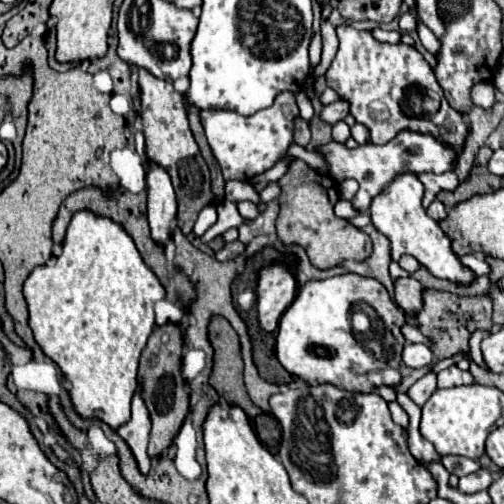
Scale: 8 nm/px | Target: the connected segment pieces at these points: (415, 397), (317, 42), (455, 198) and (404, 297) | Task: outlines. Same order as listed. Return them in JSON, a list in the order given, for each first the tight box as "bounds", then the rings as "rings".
[{"bounds":[407,372,437,406],"rings":[[[433,372],[425,374],[423,378],[419,378],[419,380],[407,390],[409,398],[411,398],[417,406],[423,406],[423,404],[429,400],[429,396],[437,390],[435,382],[437,382],[437,380],[435,380],[435,374],[433,374]]]},{"bounds":[309,32,321,68],"rings":[[[315,32],[311,38],[311,46],[309,46],[309,58],[311,58],[311,68],[319,62],[321,58],[321,34]]]},{"bounds":[437,146,503,208],"rings":[[[481,146],[479,154],[475,158],[475,164],[469,172],[469,178],[465,182],[461,182],[453,192],[447,192],[447,190],[439,192],[437,200],[441,200],[445,204],[445,208],[453,208],[455,204],[469,200],[475,194],[487,194],[487,192],[499,190],[503,186],[503,178],[495,176],[487,170],[487,162],[489,162],[491,154],[493,154],[493,150],[489,146]]]},{"bounds":[395,276,423,316],"rings":[[[411,276],[395,280],[395,300],[405,314],[409,314],[409,316],[417,314],[423,306],[423,288],[421,288],[421,284]]]}]

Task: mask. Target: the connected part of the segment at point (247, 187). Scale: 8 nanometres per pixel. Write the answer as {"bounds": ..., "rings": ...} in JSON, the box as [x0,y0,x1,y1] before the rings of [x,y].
{"bounds":[225,180,265,212],"rings":[[[227,180],[225,182],[225,198],[239,202],[239,200],[251,200],[259,206],[259,212],[265,210],[265,204],[259,202],[259,194],[253,190],[249,182],[239,182],[239,180]]]}

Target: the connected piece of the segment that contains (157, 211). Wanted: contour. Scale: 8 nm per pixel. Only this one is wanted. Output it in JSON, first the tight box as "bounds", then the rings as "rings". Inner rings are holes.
{"bounds":[147,166,177,246],"rings":[[[151,166],[147,172],[147,218],[151,236],[155,242],[165,246],[171,236],[171,226],[177,214],[175,190],[169,174],[161,166]]]}

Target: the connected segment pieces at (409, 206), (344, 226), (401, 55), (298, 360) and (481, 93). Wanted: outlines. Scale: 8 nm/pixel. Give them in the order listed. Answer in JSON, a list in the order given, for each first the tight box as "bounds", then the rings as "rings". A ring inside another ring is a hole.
[{"bounds":[369,172,475,284],"rings":[[[403,172],[397,174],[391,182],[387,182],[387,186],[383,186],[383,190],[371,200],[369,212],[373,226],[391,240],[393,248],[391,258],[399,260],[399,256],[409,254],[417,258],[425,268],[429,268],[429,272],[437,278],[447,278],[463,284],[471,282],[475,274],[469,268],[461,266],[457,256],[451,252],[451,240],[441,232],[439,224],[427,216],[427,212],[421,206],[421,198],[423,198],[423,184],[419,182],[417,174]]]},{"bounds":[277,158,371,268],"rings":[[[295,158],[285,176],[277,182],[281,188],[279,194],[279,218],[277,218],[277,236],[283,244],[301,244],[313,266],[317,268],[331,268],[343,260],[363,262],[371,254],[371,238],[355,228],[349,220],[335,216],[333,206],[339,200],[337,182],[331,176],[319,172],[301,172],[301,160]]]},{"bounds":[325,26,467,150],"rings":[[[337,26],[335,30],[339,38],[339,50],[325,74],[325,80],[327,86],[333,88],[339,94],[339,98],[343,98],[351,106],[349,110],[351,116],[369,128],[373,144],[385,144],[399,130],[409,128],[433,134],[441,142],[451,144],[457,150],[463,148],[467,136],[463,116],[447,104],[443,90],[435,80],[433,68],[413,46],[401,42],[397,44],[379,42],[369,32],[355,30],[351,26]],[[377,102],[385,104],[387,108],[387,112],[383,112],[385,116],[377,112]],[[441,102],[443,112],[439,112]]]},{"bounds":[275,274,405,392],"rings":[[[341,274],[325,280],[309,280],[299,286],[295,300],[279,320],[275,354],[287,372],[299,376],[311,386],[329,382],[343,390],[369,392],[377,384],[391,386],[401,380],[397,368],[401,364],[401,350],[405,346],[405,338],[401,334],[403,324],[405,314],[395,306],[385,286],[371,276]]]},{"bounds":[471,82,495,110],"rings":[[[479,82],[473,86],[471,90],[471,98],[477,106],[481,106],[483,110],[491,110],[493,104],[495,104],[495,88],[491,84],[485,84],[485,82]]]}]

